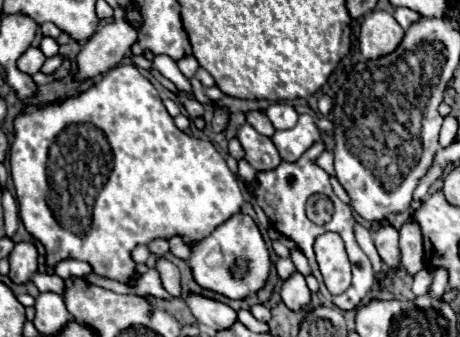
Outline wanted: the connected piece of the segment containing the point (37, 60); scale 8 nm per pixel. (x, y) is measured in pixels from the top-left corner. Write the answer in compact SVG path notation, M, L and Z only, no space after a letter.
M28 48L28 50L18 58L16 66L18 66L20 72L32 76L32 74L36 74L36 72L40 70L40 66L44 64L44 60L46 60L46 56L42 54L40 48Z

